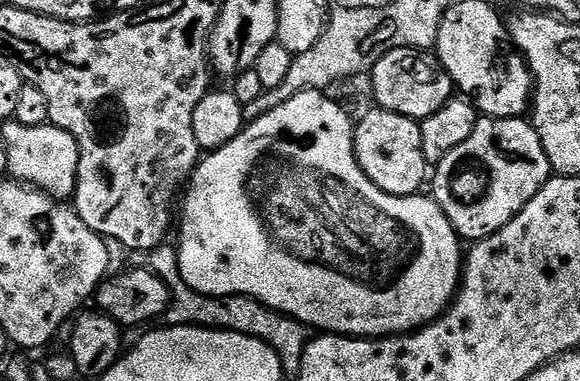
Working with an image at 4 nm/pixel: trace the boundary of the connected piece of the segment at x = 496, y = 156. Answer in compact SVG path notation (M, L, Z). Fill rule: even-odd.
M479 117L472 136L468 136L468 140L460 144L460 148L452 148L452 152L448 152L448 156L444 156L444 160L436 164L435 170L438 171L435 174L433 171L432 174L432 197L462 240L481 240L500 232L534 199L536 192L540 192L543 184L552 177L550 161L540 144L540 136L525 117Z

